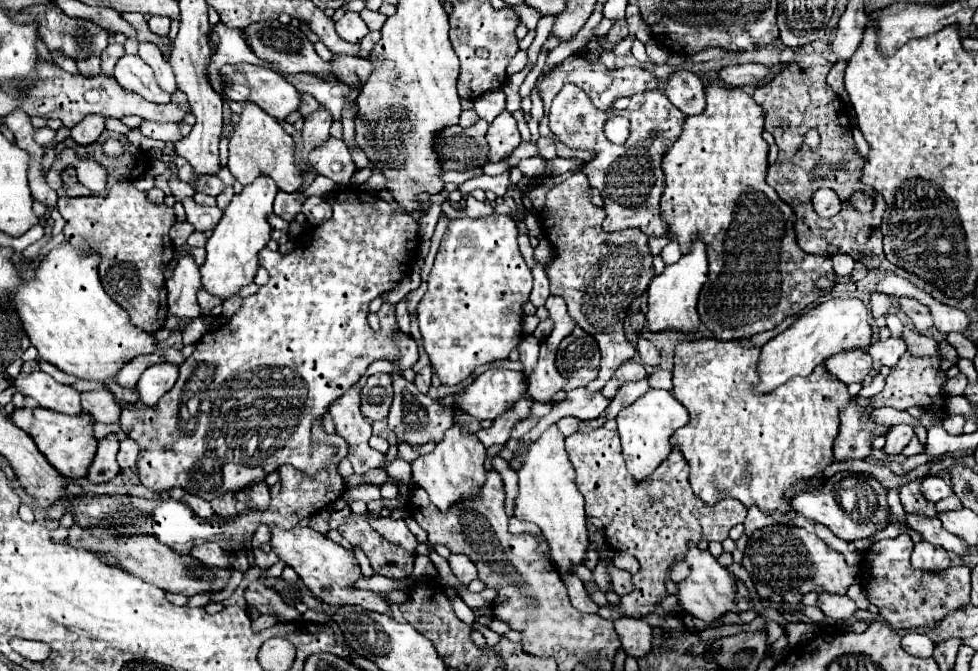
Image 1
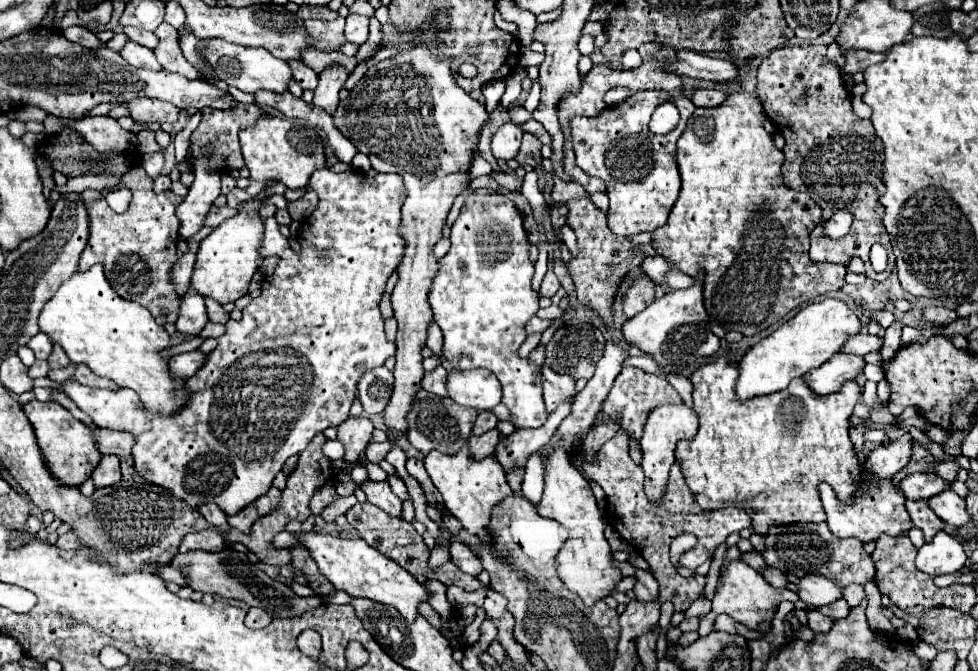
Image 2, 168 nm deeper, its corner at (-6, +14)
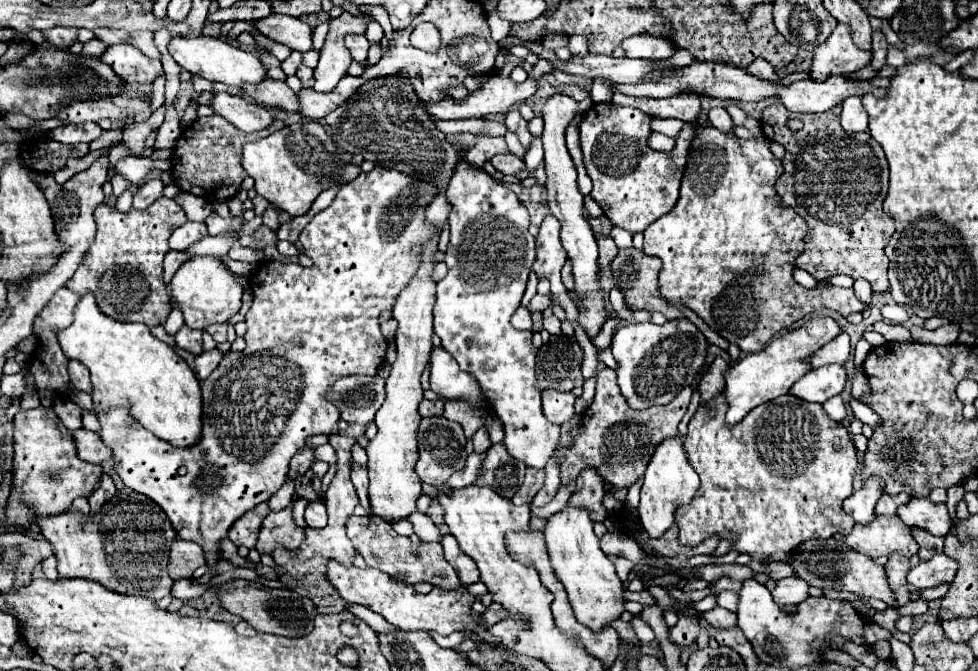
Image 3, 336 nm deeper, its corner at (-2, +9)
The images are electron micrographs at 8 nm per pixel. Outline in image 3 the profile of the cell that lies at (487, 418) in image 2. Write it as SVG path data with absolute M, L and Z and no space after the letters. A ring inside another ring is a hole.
M481 426L475 434L473 434L473 448L475 448L475 452L477 454L483 454L483 452L487 452L489 450L489 446L491 446L491 440L489 440L489 432L487 432L487 428L485 426Z

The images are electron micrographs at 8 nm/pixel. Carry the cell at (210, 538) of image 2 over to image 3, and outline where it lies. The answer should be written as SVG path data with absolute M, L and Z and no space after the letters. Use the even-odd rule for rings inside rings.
M181 538L173 542L169 552L169 564L167 564L169 576L173 580L191 578L193 572L203 564L205 564L205 550L197 542L189 542Z

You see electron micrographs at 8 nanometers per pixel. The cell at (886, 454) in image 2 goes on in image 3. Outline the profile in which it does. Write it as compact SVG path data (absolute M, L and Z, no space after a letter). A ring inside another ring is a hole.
M873 474L869 476L869 480L865 480L865 484L855 490L845 502L843 502L843 510L849 512L855 522L861 524L869 524L871 518L875 516L875 504L883 494L883 478L881 474Z

